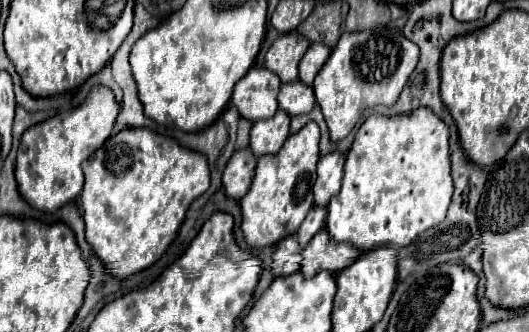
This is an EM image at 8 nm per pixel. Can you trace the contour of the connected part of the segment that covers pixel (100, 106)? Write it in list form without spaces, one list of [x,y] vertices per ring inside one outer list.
[[[104,86],[92,88],[84,104],[59,113],[58,116],[30,126],[22,134],[18,158],[16,158],[16,180],[18,192],[24,200],[38,210],[56,212],[60,206],[72,202],[84,186],[82,162],[88,160],[96,148],[100,148],[112,134],[120,108],[114,100],[112,90]]]

